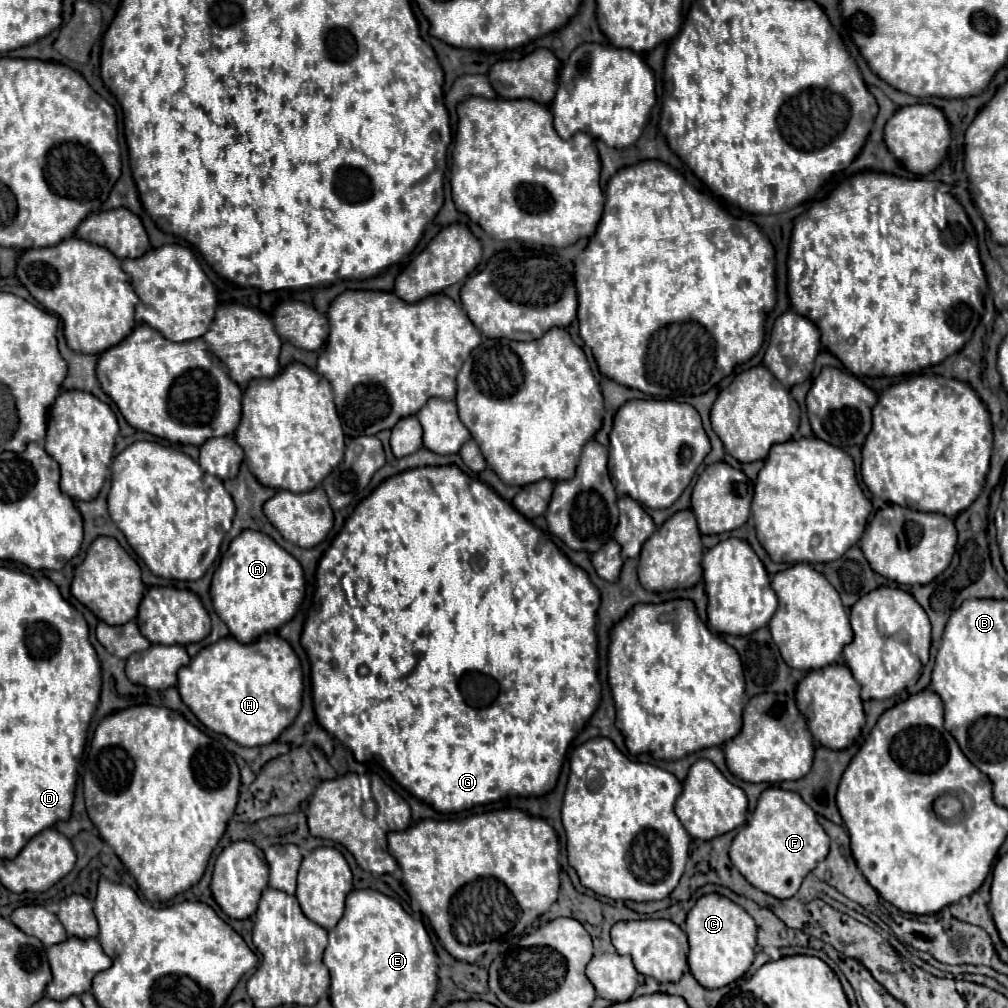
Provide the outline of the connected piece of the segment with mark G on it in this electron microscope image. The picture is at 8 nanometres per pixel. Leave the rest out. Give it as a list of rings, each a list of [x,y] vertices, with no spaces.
[[[448,465],[448,467],[418,467],[418,469],[408,469],[404,473],[398,473],[386,481],[382,481],[372,495],[368,495],[364,501],[358,503],[358,507],[354,509],[354,513],[350,515],[350,519],[344,523],[342,531],[338,533],[338,537],[332,541],[330,549],[324,553],[320,565],[318,565],[318,573],[316,573],[316,581],[318,581],[318,589],[316,589],[316,603],[320,605],[318,609],[312,609],[312,613],[308,615],[304,629],[302,629],[302,647],[306,649],[310,663],[312,663],[312,695],[314,695],[314,711],[316,711],[316,721],[320,727],[324,727],[324,731],[328,731],[332,737],[336,737],[342,745],[346,745],[350,749],[350,753],[354,755],[354,759],[358,763],[366,763],[366,761],[380,761],[382,767],[398,781],[398,785],[402,785],[410,795],[418,797],[420,801],[424,801],[426,805],[434,807],[436,811],[442,813],[456,813],[456,811],[464,811],[470,809],[474,805],[484,805],[484,803],[492,803],[498,801],[502,797],[508,795],[520,795],[520,797],[542,797],[548,791],[554,789],[556,779],[560,775],[560,767],[564,763],[566,751],[572,743],[572,739],[586,727],[590,715],[596,711],[598,703],[600,703],[600,691],[594,691],[594,685],[598,685],[598,641],[596,641],[596,611],[600,607],[600,591],[598,587],[590,581],[588,573],[580,567],[576,567],[574,563],[570,563],[570,559],[554,545],[554,541],[550,537],[546,537],[532,521],[528,521],[524,515],[520,515],[508,501],[504,501],[492,487],[488,487],[486,483],[482,483],[478,477],[474,475],[466,475],[462,473],[456,465]]]

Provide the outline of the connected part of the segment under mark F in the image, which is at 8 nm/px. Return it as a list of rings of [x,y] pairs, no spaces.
[[[778,787],[766,789],[752,813],[752,821],[738,831],[730,847],[734,867],[750,885],[776,899],[790,899],[800,889],[804,877],[828,855],[830,837],[802,797]]]

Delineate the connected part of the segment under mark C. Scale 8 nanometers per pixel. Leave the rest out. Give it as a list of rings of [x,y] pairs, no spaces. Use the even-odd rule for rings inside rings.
[[[704,895],[686,917],[684,931],[690,941],[690,973],[706,989],[720,989],[738,981],[752,965],[756,955],[756,923],[740,905],[722,895]]]

